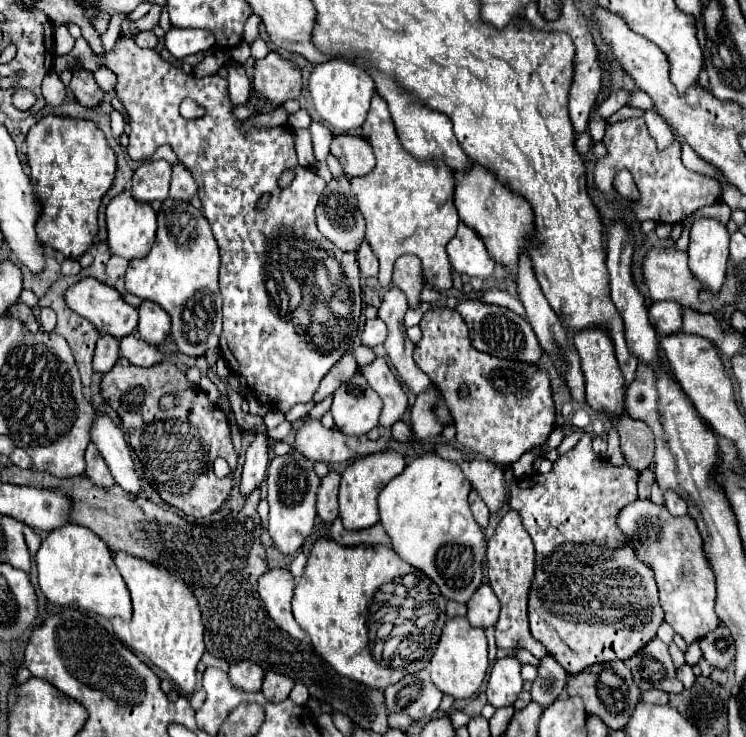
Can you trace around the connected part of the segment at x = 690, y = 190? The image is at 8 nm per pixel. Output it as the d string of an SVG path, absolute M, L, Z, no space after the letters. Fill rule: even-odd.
M622 119L618 123L608 125L606 135L604 135L604 145L608 147L608 153L596 165L596 171L594 171L596 189L600 193L608 193L614 199L618 199L612 179L618 171L628 169L638 185L640 195L642 195L640 203L628 205L638 221L652 219L656 223L672 225L672 223L680 223L688 215L694 215L700 207L714 205L720 201L722 189L716 183L716 179L696 173L692 169L686 169L682 163L682 157L680 157L680 145L670 145L664 151L660 151L656 147L654 139L650 137L644 119Z

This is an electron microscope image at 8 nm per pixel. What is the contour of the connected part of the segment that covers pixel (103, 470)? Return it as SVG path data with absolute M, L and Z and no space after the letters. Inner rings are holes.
M90 443L86 449L86 475L100 487L112 487L116 483L104 457L98 453L94 443Z

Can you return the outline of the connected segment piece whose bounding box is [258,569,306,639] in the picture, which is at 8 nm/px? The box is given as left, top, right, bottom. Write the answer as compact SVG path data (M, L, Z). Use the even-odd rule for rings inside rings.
M270 569L258 581L258 593L266 603L268 615L274 623L290 633L294 639L304 639L306 631L296 623L290 611L290 599L294 593L294 577L288 569Z

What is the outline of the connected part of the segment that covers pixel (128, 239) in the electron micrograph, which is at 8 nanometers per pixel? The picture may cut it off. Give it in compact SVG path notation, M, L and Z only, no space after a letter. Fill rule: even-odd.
M130 191L118 193L106 209L106 225L108 225L108 245L110 251L124 259L134 259L148 253L148 247L152 247L152 239L156 235L156 213L150 203L138 201Z

